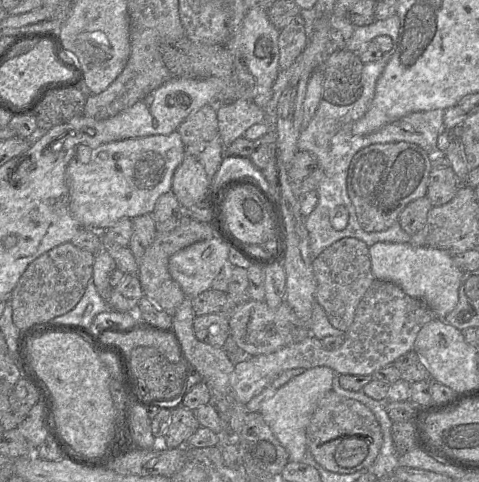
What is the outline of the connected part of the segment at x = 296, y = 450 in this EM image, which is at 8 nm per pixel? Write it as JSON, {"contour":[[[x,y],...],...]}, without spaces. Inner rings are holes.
{"contour":[[[327,366],[307,369],[283,385],[272,397],[264,400],[260,405],[259,413],[286,449],[289,461],[303,462],[307,450],[307,427],[319,400],[332,390],[335,376],[336,372]]]}

